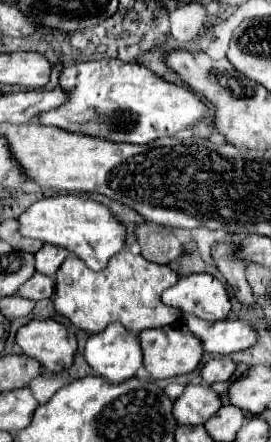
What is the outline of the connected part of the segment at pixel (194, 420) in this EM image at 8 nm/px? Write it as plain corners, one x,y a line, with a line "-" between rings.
189,384
185,392
175,400
175,420
177,426
205,424
217,410
221,402
217,394
205,384

